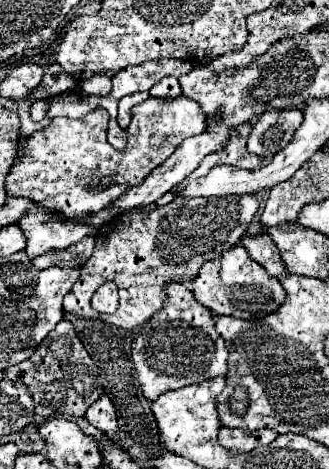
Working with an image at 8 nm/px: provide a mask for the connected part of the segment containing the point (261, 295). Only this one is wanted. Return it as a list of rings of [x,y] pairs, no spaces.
[[[235,246],[223,252],[223,256],[203,264],[199,276],[193,282],[193,294],[211,312],[233,318],[263,318],[279,310],[285,302],[285,290],[275,276],[269,276],[261,264],[249,258],[243,246]]]

